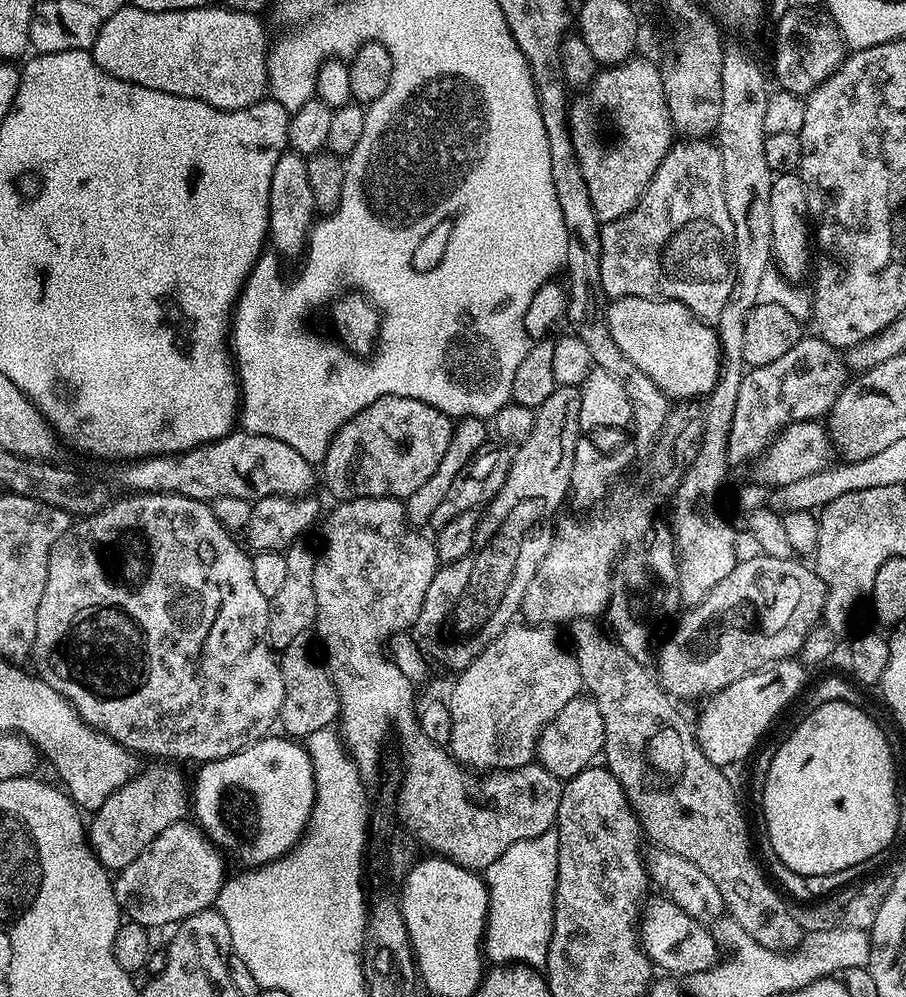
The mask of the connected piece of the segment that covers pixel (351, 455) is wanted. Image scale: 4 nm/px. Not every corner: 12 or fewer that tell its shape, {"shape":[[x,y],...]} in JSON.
{"shape":[[378,398],[334,434],[337,501],[406,498],[438,470],[453,417]]}

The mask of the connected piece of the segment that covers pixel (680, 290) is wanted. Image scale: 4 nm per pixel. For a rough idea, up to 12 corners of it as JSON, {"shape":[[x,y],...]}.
{"shape":[[708,138],[668,149],[601,232],[605,297],[714,322],[734,226]]}

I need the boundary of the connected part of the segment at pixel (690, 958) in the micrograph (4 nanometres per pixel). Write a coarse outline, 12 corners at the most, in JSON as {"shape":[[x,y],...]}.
{"shape":[[663,894],[645,899],[640,945],[687,978],[722,952],[709,925]]}

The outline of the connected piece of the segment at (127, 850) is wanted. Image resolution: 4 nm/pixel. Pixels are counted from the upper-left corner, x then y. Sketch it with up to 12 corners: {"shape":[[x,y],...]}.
{"shape":[[172,762],[137,771],[91,813],[103,868],[130,866],[190,812]]}

